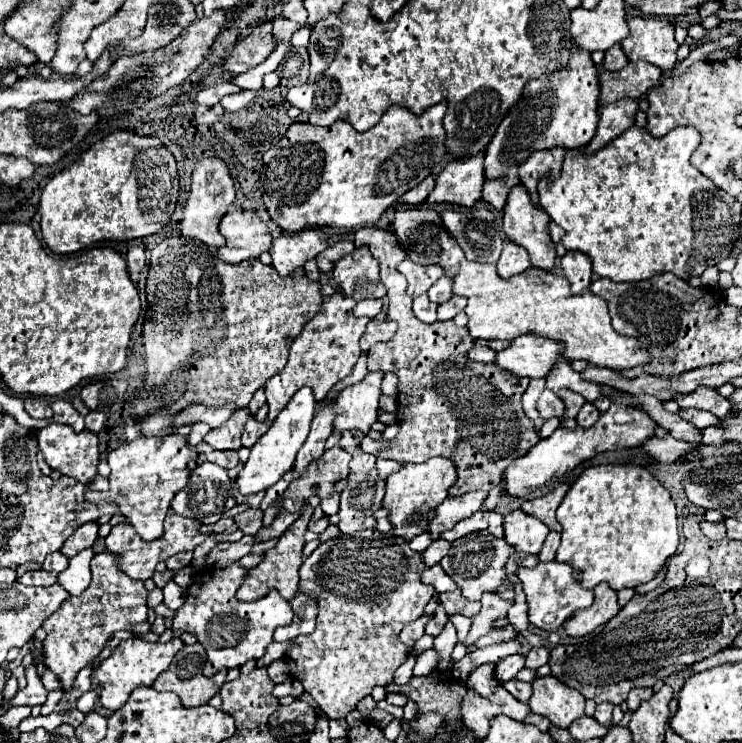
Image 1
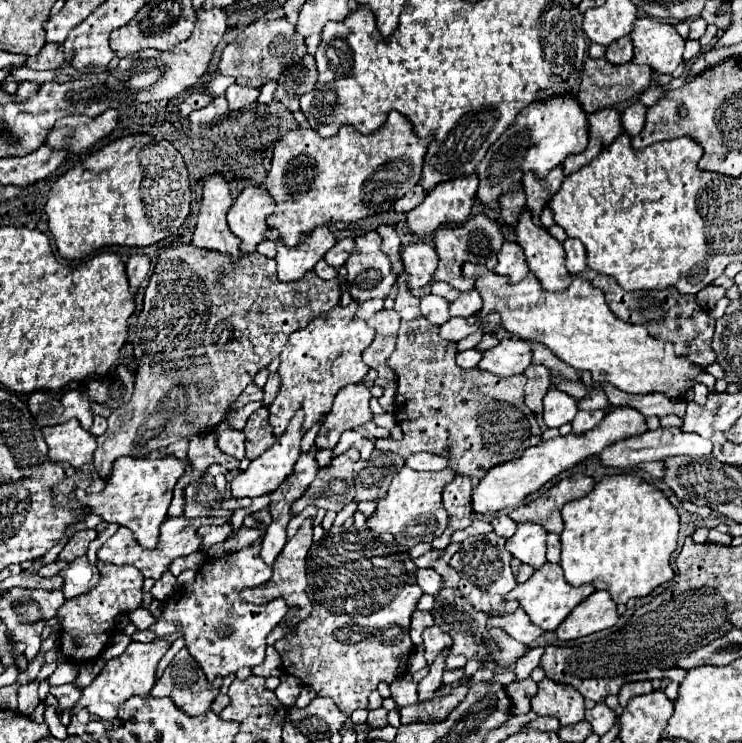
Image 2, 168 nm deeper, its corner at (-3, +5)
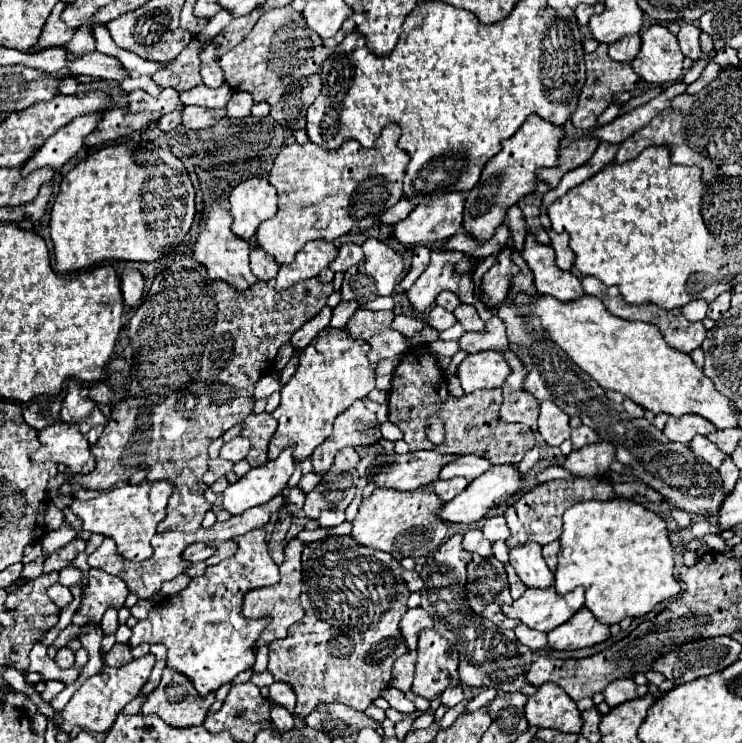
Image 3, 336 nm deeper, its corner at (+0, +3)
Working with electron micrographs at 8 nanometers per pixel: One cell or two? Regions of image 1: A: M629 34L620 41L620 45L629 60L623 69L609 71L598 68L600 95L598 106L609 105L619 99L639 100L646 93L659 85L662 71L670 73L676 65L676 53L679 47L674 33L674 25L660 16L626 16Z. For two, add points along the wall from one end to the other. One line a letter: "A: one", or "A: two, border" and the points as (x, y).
A: two, border (629, 62), (645, 60), (662, 70)

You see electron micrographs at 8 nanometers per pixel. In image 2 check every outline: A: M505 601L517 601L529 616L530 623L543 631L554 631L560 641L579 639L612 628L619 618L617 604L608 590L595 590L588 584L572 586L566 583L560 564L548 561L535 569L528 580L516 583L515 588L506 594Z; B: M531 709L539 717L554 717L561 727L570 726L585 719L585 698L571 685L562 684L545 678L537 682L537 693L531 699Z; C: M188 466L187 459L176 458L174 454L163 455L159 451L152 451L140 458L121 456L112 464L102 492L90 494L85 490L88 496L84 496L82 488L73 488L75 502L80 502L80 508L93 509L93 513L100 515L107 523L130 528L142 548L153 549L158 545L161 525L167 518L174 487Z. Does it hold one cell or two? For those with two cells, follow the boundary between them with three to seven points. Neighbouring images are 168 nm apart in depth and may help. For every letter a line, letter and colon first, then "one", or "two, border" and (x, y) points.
A: two, border (595, 590), (555, 628), (555, 631)
B: one
C: one

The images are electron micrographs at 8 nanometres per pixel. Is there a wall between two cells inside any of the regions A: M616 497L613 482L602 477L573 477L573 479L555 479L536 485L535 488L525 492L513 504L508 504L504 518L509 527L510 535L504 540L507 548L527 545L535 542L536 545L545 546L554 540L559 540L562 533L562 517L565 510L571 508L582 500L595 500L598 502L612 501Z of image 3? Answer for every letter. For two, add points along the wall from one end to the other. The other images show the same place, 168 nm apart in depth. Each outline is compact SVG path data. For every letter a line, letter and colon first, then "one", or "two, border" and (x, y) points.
A: one

